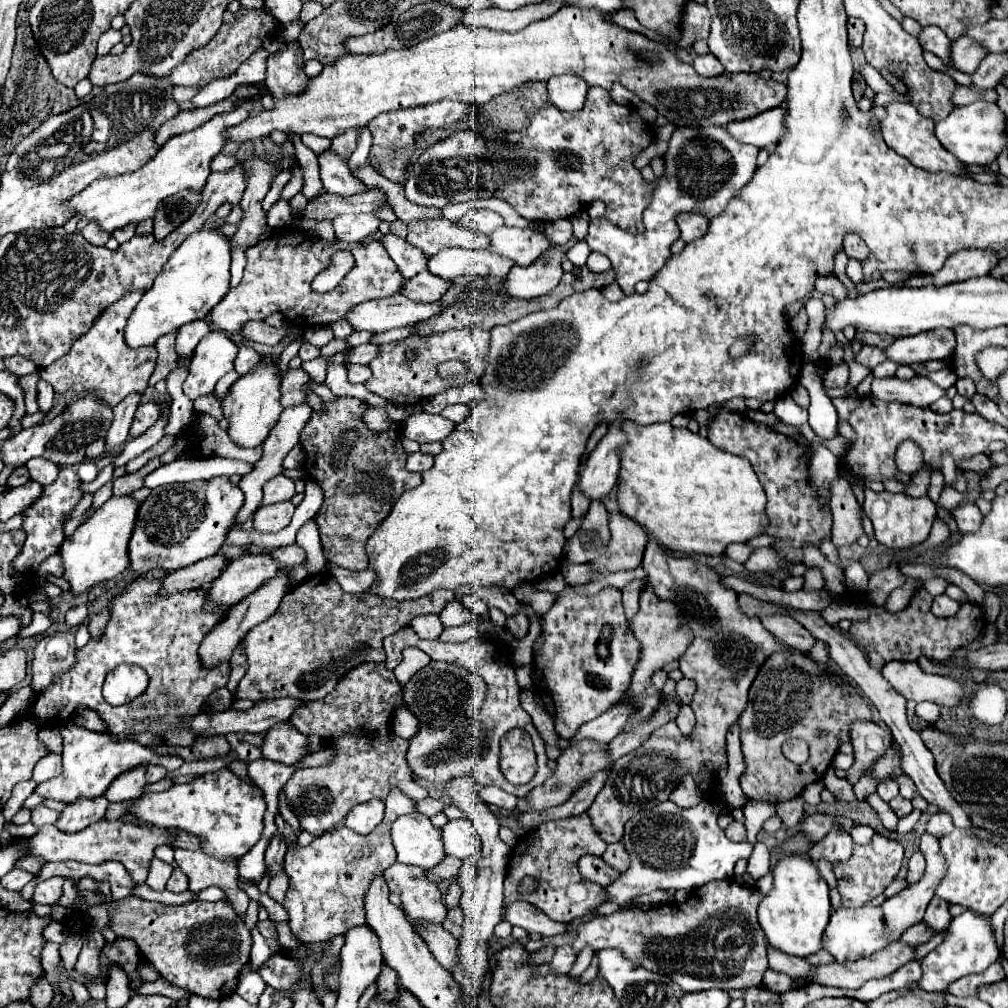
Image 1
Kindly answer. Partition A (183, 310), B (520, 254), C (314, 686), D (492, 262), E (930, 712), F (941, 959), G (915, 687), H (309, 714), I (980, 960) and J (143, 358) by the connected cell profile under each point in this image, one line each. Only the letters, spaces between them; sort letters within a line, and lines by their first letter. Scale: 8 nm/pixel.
A
B
C
D
E
F I
G
H
J

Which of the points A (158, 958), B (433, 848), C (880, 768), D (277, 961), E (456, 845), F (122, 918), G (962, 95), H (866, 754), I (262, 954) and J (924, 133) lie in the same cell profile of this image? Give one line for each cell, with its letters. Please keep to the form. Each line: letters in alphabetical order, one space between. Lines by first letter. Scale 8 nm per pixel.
A F
B
C
D
E
G
H
I
J

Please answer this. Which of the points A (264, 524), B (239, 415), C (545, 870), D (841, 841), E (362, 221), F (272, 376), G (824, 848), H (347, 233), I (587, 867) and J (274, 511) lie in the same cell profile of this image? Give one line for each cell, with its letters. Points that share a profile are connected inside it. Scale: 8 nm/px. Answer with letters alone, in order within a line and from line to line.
A J
B F
C
D G
E H
I

